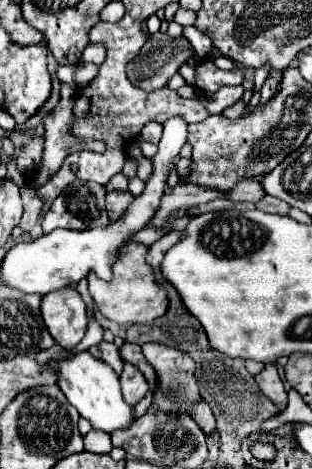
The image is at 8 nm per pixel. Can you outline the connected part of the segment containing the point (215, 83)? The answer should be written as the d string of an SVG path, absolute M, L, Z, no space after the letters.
M205 58L197 64L195 68L195 88L201 90L201 92L207 92L207 94L213 94L217 92L219 88L223 86L237 86L237 84L243 84L243 74L241 70L237 68L235 72L225 72L225 70L219 70L215 64L213 64L213 58Z

